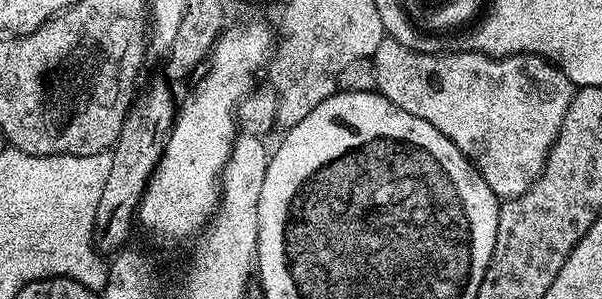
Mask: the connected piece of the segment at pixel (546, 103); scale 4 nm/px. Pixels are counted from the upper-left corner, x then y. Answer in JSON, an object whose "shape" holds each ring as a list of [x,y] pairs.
{"shape":[[[388,38],[377,47],[371,59],[375,66],[376,91],[386,96],[391,102],[395,102],[399,110],[407,110],[407,114],[415,114],[415,118],[423,118],[423,122],[431,122],[431,126],[435,126],[439,134],[447,134],[447,138],[451,138],[451,142],[455,142],[457,149],[477,167],[479,174],[487,182],[487,186],[491,186],[491,190],[502,201],[522,196],[541,177],[545,159],[549,156],[551,146],[557,141],[561,123],[567,114],[567,106],[571,106],[575,91],[572,82],[554,64],[550,64],[541,56],[532,56],[530,52],[520,52],[517,56],[484,56],[481,52],[423,52]]]}

